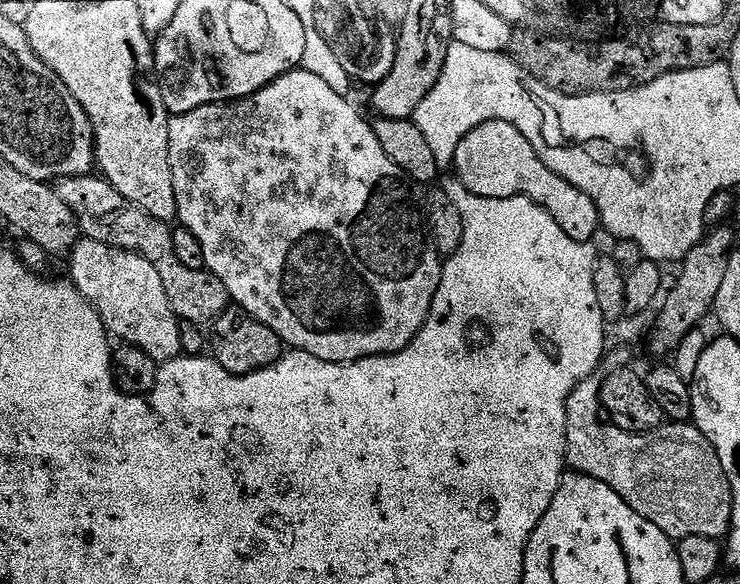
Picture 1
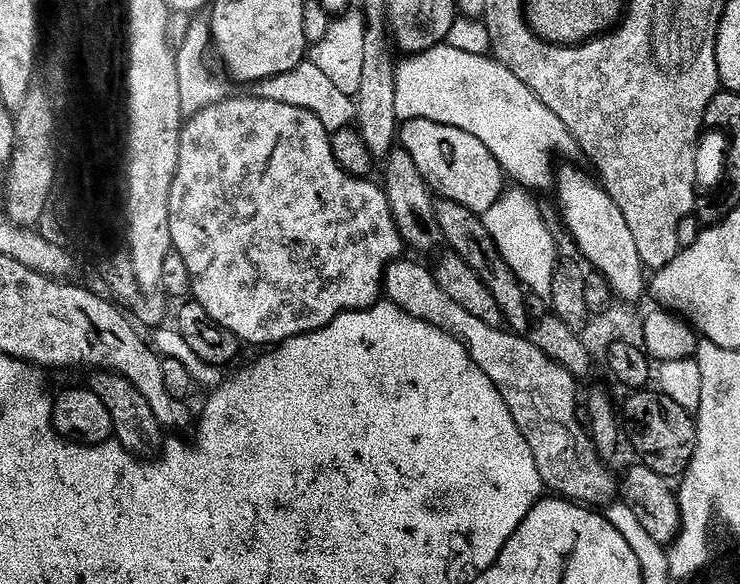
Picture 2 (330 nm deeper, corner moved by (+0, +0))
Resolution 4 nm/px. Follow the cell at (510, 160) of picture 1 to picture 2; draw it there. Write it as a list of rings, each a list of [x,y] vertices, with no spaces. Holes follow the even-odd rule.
[[[406,120],[399,125],[398,144],[414,162],[418,174],[422,174],[433,197],[458,202],[458,206],[482,214],[506,191],[506,177],[498,158],[474,134],[466,134],[466,130],[429,120]]]

